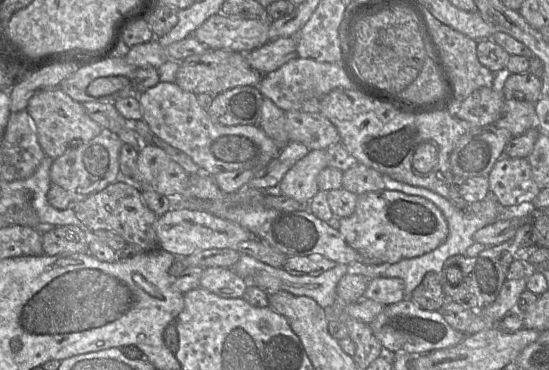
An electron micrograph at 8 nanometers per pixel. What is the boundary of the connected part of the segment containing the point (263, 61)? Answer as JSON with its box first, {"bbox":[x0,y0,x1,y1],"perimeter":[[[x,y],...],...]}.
{"bbox":[245,36,299,76],"perimeter":[[[295,36],[279,37],[270,40],[263,46],[245,55],[250,67],[262,76],[299,57]]]}

